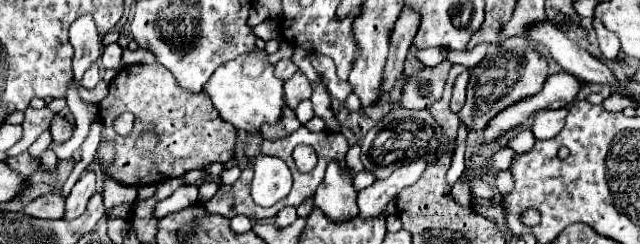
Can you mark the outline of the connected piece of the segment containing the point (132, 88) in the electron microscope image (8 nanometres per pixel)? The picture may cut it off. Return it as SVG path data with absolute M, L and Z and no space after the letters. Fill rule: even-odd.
M160 63L152 65L126 65L110 83L110 93L98 103L98 115L104 123L102 135L110 135L116 141L116 159L110 165L108 173L122 185L158 185L160 181L182 177L190 169L204 169L210 163L226 163L234 157L236 129L222 121L220 113L210 103L210 97L204 93L186 93L170 73ZM154 93L176 93L176 97L156 97ZM120 113L134 113L134 131L132 135L118 135L114 131L114 121ZM144 127L156 127L162 135L162 143L150 155L140 155L134 151L136 135Z

